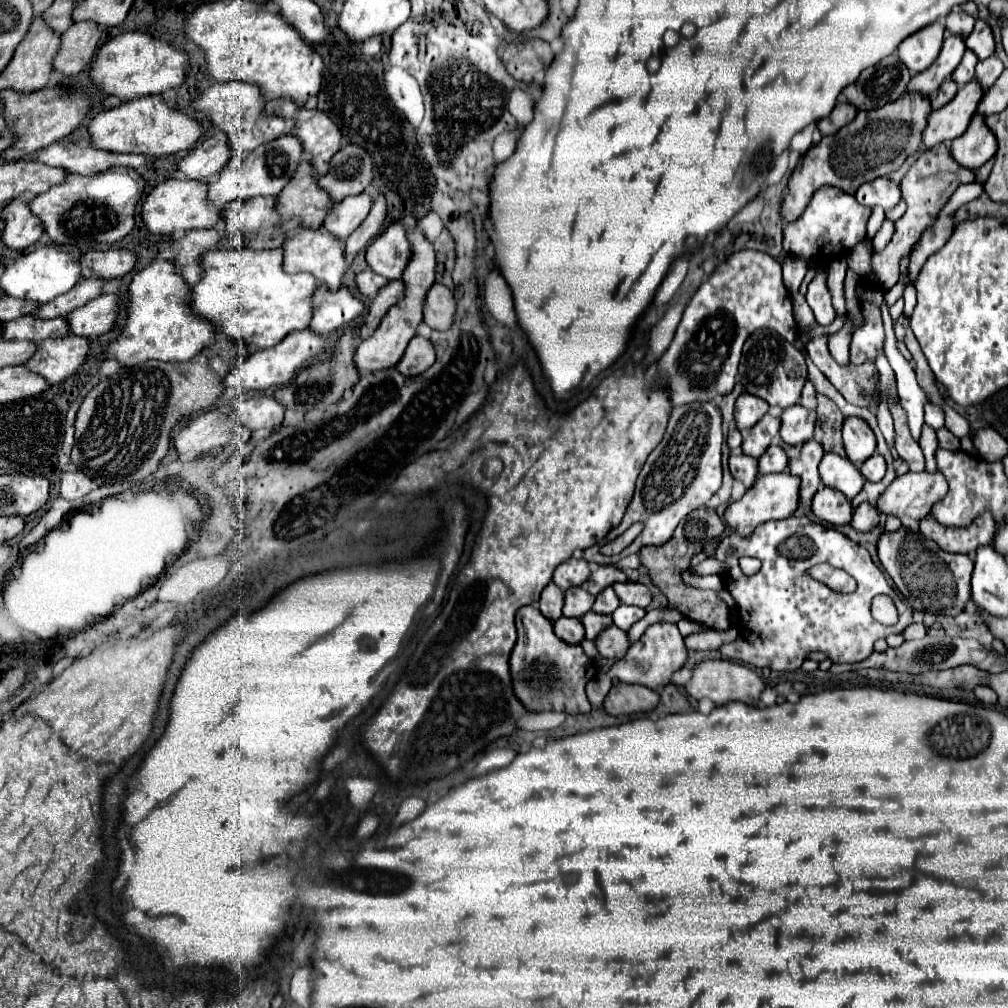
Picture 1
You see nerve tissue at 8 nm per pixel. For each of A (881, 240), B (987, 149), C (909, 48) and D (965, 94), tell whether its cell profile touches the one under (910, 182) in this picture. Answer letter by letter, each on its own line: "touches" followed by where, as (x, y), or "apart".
A: touches (889, 240)
B: touches (958, 161)
C: apart
D: touches (936, 145)

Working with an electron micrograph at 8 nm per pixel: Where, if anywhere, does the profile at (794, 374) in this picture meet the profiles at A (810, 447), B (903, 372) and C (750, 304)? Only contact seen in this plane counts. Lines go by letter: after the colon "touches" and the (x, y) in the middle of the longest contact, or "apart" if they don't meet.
A: apart
B: apart
C: touches (750, 335)

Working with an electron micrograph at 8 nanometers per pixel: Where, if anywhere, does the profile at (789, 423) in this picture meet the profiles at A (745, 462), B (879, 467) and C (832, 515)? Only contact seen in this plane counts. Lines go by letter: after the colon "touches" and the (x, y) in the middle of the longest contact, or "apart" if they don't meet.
A: apart
B: apart
C: apart

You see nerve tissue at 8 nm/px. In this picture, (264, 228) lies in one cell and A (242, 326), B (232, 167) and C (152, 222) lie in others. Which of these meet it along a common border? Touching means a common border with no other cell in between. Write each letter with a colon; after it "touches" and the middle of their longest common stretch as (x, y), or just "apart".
A: touches (248, 247)
B: touches (247, 199)
C: touches (220, 217)

